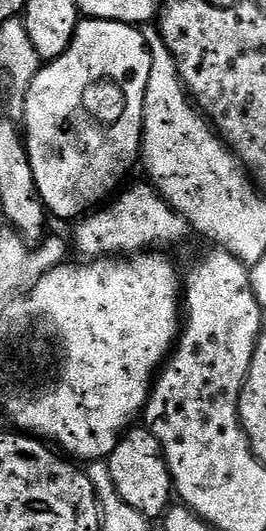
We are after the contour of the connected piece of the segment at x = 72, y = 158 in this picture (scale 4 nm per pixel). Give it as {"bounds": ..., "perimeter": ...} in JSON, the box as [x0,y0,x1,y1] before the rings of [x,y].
{"bounds":[22,17,152,221],"perimeter":[[[84,17],[77,25],[66,53],[45,62],[34,81],[30,81],[30,89],[25,97],[22,131],[26,136],[36,194],[51,216],[69,221],[79,220],[85,213],[103,204],[121,186],[119,183],[131,169],[132,162],[135,159],[137,162],[144,137],[144,102],[151,64],[152,54],[139,26]]]}

